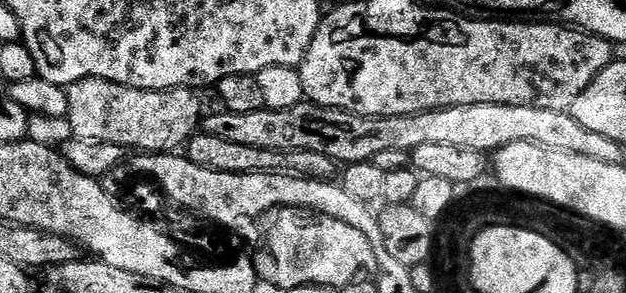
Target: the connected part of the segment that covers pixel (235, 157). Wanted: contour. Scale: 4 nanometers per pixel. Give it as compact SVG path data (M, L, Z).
M197 132L191 137L191 141L185 147L185 157L193 164L201 164L205 168L213 168L217 172L233 172L234 174L282 172L320 180L334 179L337 174L335 159L321 152L313 152L312 150L262 150L256 146L235 144L233 140L221 140L221 136L202 132Z

